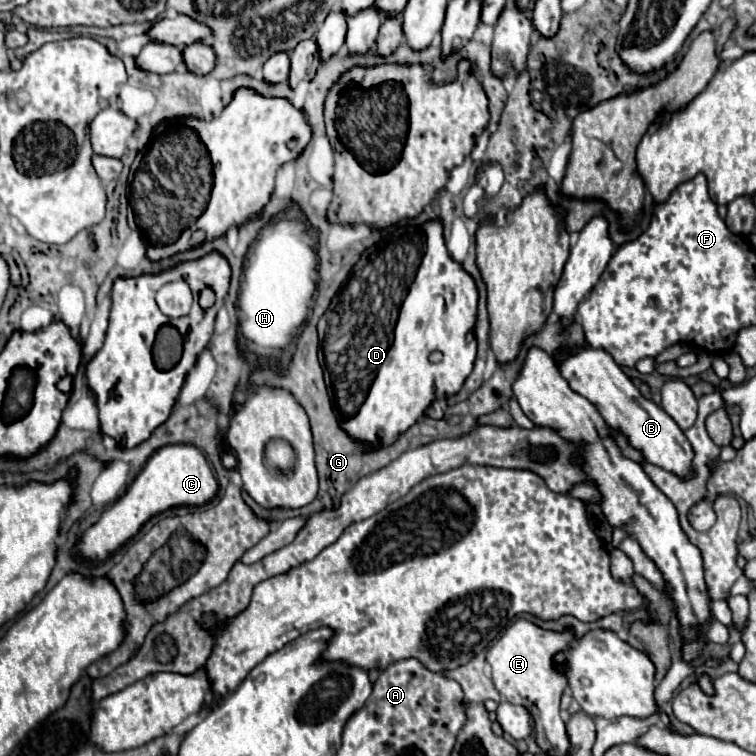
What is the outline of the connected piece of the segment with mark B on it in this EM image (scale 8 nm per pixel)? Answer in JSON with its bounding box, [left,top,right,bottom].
[560,347,694,477]

